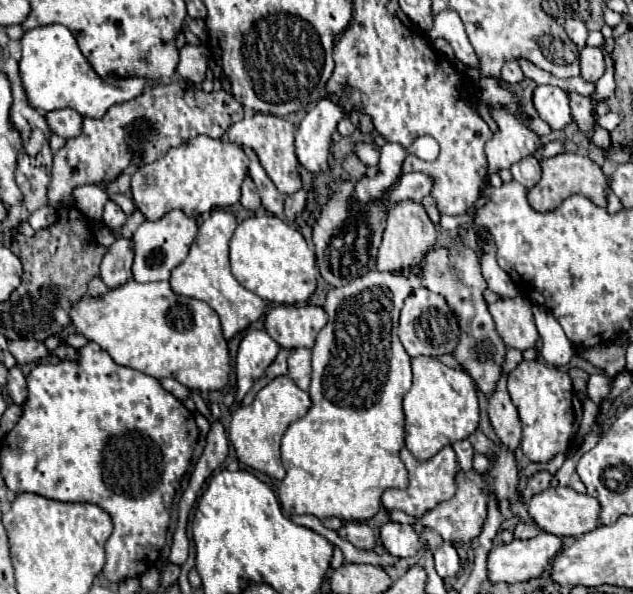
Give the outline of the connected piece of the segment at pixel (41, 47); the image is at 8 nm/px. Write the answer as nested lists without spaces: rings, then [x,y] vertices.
[[[61,24],[27,30],[21,38],[21,52],[23,56],[19,62],[19,72],[23,88],[27,92],[27,100],[35,110],[53,112],[61,108],[73,108],[81,116],[103,118],[113,104],[121,104],[139,96],[143,90],[147,90],[149,84],[145,78],[97,76],[91,64],[81,54],[73,34]]]

